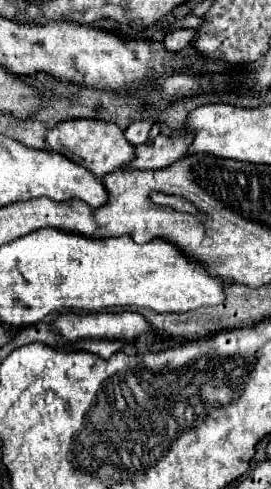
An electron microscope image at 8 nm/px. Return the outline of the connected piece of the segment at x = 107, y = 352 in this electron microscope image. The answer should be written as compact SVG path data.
M88 340L88 352L102 356L104 360L108 360L114 352L122 350L124 344L114 344L114 340Z

